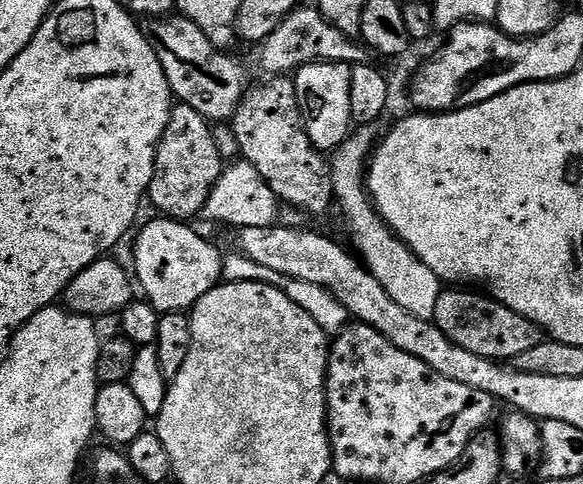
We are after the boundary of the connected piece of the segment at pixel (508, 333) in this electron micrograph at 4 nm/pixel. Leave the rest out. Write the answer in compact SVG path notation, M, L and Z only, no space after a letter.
M470 288L443 289L436 300L436 312L432 320L438 325L440 332L444 332L448 340L452 340L452 344L465 348L476 356L495 360L512 360L520 356L520 352L536 348L536 344L544 338L538 325L520 316L520 312L512 312L512 308L508 308L503 302L497 302L485 293L475 292Z

